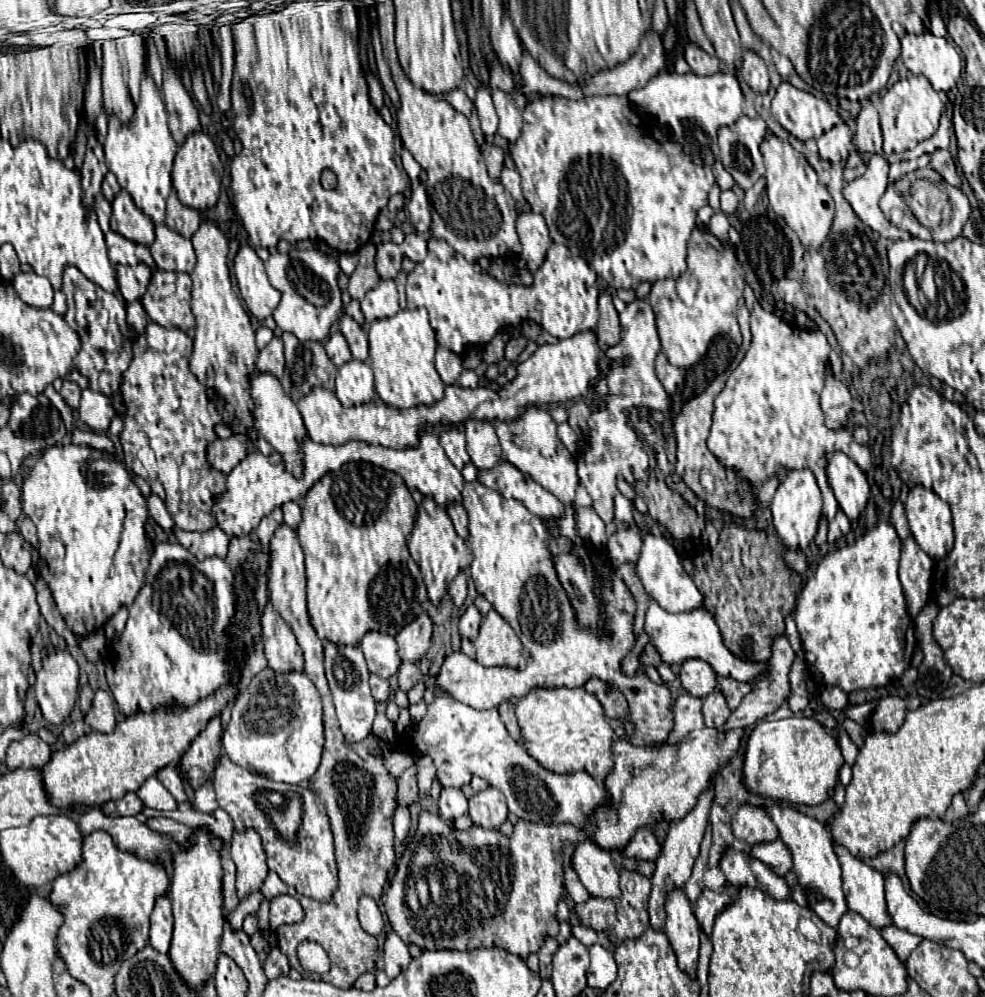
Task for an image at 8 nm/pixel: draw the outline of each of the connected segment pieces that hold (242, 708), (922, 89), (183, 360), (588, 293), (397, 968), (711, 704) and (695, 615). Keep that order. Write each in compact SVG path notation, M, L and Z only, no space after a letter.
M263 668L237 696L231 710L231 720L227 724L227 732L223 732L223 748L227 748L227 756L231 762L247 768L249 772L267 776L273 782L299 784L303 780L309 780L319 768L323 752L323 710L315 684L307 680L303 672L281 674L271 668Z
M907 76L895 82L881 98L881 112L879 112L885 156L889 156L891 152L899 154L911 150L919 142L931 138L939 128L941 112L943 112L943 102L925 76Z
M147 324L145 332L133 342L133 360L129 370L123 374L121 396L127 410L123 414L125 426L119 438L125 452L125 466L137 476L143 476L152 493L165 502L175 526L189 532L205 532L215 526L215 520L211 520L211 500L215 500L215 496L223 492L223 480L227 476L223 472L215 472L205 460L207 444L217 438L213 426L221 422L221 412L217 408L217 402L207 396L203 384L195 380L195 376L191 376L191 350L193 340L185 332L179 332L179 328L167 330L159 328L159 324Z
M435 240L435 258L427 254L423 262L415 264L415 270L407 274L405 292L407 292L407 308L417 308L417 306L427 308L437 344L455 354L461 354L465 344L483 346L497 334L499 328L503 328L505 324L517 324L521 320L535 320L539 326L547 328L547 332L559 340L569 338L583 330L595 330L599 318L599 310L597 310L599 292L595 288L595 282L597 276L589 268L589 264L583 258L571 256L571 252L563 244L553 244L549 248L543 266L533 274L533 286L525 288L517 284L505 286L503 282L491 278L489 274L483 274L479 264L469 264L467 260L463 260L463 256L459 256L447 242Z
M389 932L387 934L387 940L385 940L385 950L383 950L383 970L389 978L395 978L399 976L401 970L405 970L411 962L411 956L409 956L409 950L407 950L407 944L395 934L395 932Z
M715 688L715 692L711 692L709 696L703 698L703 718L705 718L705 726L711 728L721 728L727 718L731 716L731 710L721 694L719 688Z
M649 600L643 630L649 636L649 642L657 648L661 660L669 666L683 664L685 660L691 660L691 658L699 658L699 660L705 660L717 674L729 676L735 680L743 680L749 684L753 684L755 676L765 672L765 668L767 668L765 664L751 664L751 662L743 662L739 658L731 656L731 652L727 652L727 648L723 644L723 638L719 636L719 628L717 628L713 616L703 608L671 614L671 612L659 608L659 604L655 604L655 600Z

